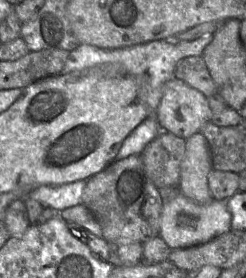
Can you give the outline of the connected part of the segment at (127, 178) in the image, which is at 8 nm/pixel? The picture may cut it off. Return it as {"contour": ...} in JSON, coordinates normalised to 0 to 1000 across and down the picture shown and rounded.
{"contour":[[[533,558],[459,579],[411,619],[350,647],[329,709],[329,734],[382,773],[415,824],[415,853],[447,874],[512,878],[533,871],[593,874],[650,845],[650,773],[663,723],[646,680],[606,640],[565,558]]]}

